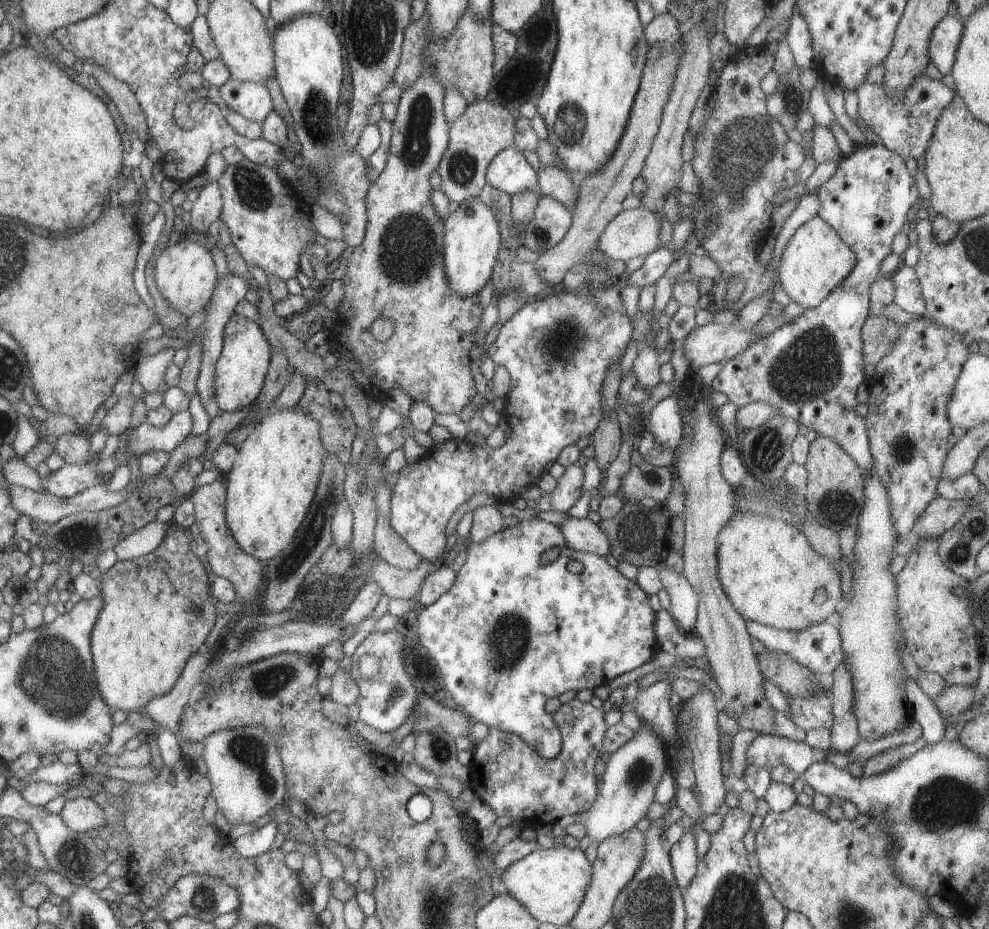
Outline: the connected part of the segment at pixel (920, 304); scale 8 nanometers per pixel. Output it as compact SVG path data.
M902 263L899 270L889 277L895 286L893 302L906 312L924 317L926 312L925 298L914 269Z

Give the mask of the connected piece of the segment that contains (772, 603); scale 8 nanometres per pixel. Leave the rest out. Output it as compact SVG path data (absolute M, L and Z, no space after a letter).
M734 512L726 526L722 526L722 532L718 534L718 578L726 596L746 620L780 630L799 631L828 621L829 616L840 610L843 602L839 567L830 564L828 558L822 558L810 546L804 532L786 522L776 522L772 513L762 516L752 512Z

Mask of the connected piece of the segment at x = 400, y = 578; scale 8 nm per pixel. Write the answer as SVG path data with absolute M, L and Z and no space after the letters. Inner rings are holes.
M377 556L372 567L372 580L376 581L383 594L391 599L408 600L418 597L422 582L428 576L438 570L440 564L422 559L420 566L414 570L394 568L384 558Z

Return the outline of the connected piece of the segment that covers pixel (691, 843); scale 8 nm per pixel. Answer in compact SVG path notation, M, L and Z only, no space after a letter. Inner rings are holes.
M692 820L690 832L682 835L680 840L673 844L669 849L673 871L682 892L690 886L697 871L699 858L696 850L697 842L693 837L693 828L700 828L700 824L701 821L698 823Z

